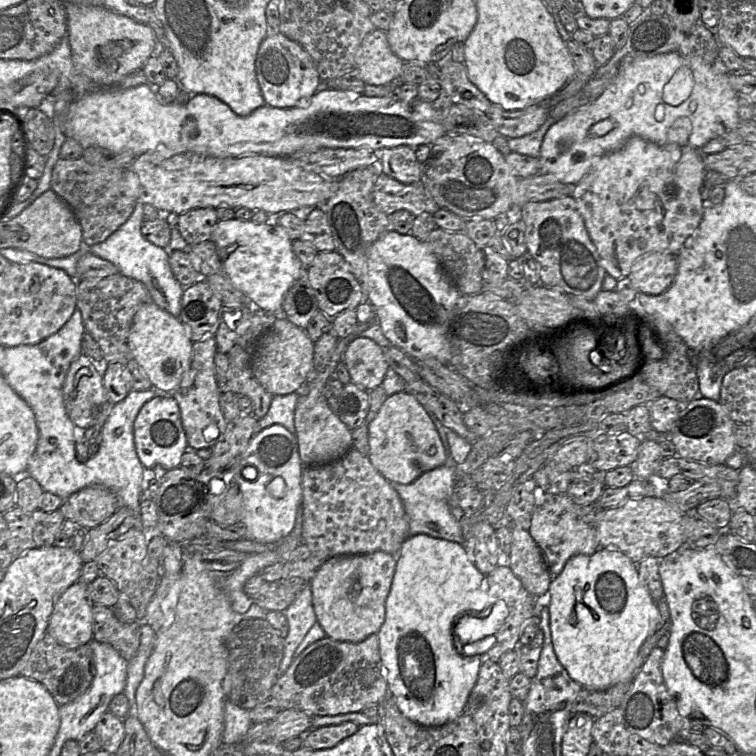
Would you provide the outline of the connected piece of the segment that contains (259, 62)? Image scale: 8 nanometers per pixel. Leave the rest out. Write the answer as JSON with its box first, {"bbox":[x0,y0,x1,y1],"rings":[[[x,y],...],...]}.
{"bbox":[255,31,323,107],"rings":[[[270,31],[261,42],[255,60],[255,70],[265,104],[271,107],[306,106],[323,82],[309,53],[299,43],[279,31]]]}

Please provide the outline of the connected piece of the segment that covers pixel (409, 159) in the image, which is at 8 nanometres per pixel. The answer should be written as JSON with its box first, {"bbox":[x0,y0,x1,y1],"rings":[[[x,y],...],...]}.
{"bbox":[380,146,422,184],"rings":[[[410,146],[380,149],[380,163],[383,174],[403,184],[420,182],[422,164]]]}

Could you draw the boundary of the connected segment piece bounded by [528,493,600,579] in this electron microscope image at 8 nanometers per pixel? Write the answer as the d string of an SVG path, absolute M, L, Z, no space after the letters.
M541 495L535 507L529 533L542 551L552 579L563 571L567 561L576 555L592 555L599 548L594 526L580 520L576 514L576 504L566 495Z

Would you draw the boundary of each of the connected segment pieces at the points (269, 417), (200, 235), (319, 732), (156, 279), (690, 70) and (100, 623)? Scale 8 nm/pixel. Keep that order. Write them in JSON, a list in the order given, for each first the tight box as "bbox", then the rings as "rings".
[{"bbox":[255,392,298,436],"rings":[[[297,392],[273,396],[267,413],[257,421],[255,434],[273,424],[280,424],[296,436],[294,413],[298,397]]]},{"bbox":[177,208,218,246],"rings":[[[195,208],[179,215],[177,228],[189,246],[211,240],[218,222],[214,208]]]},{"bbox":[302,721,359,750],"rings":[[[350,721],[310,729],[303,737],[302,747],[313,750],[333,748],[345,738],[356,733],[358,729],[359,726]]]},{"bbox":[90,202,184,318],"rings":[[[138,202],[128,220],[105,241],[91,246],[90,252],[114,264],[122,275],[143,283],[152,302],[179,318],[184,287],[171,271],[169,265],[171,251],[152,244],[142,235],[143,207],[144,204]]]},{"bbox":[540,52,740,185],"rings":[[[677,52],[634,60],[593,103],[580,107],[549,127],[540,149],[542,172],[554,175],[564,184],[576,185],[599,158],[620,149],[630,137],[638,136],[662,146],[668,144],[669,130],[675,128],[688,131],[686,145],[701,149],[711,139],[736,129],[740,120],[739,95],[730,85],[729,73],[719,58],[711,64],[700,56],[684,56]]]},{"bbox":[92,605,141,661],"rings":[[[94,605],[92,615],[93,639],[110,644],[125,660],[131,661],[139,648],[141,622],[121,622],[112,608],[102,605]]]}]

